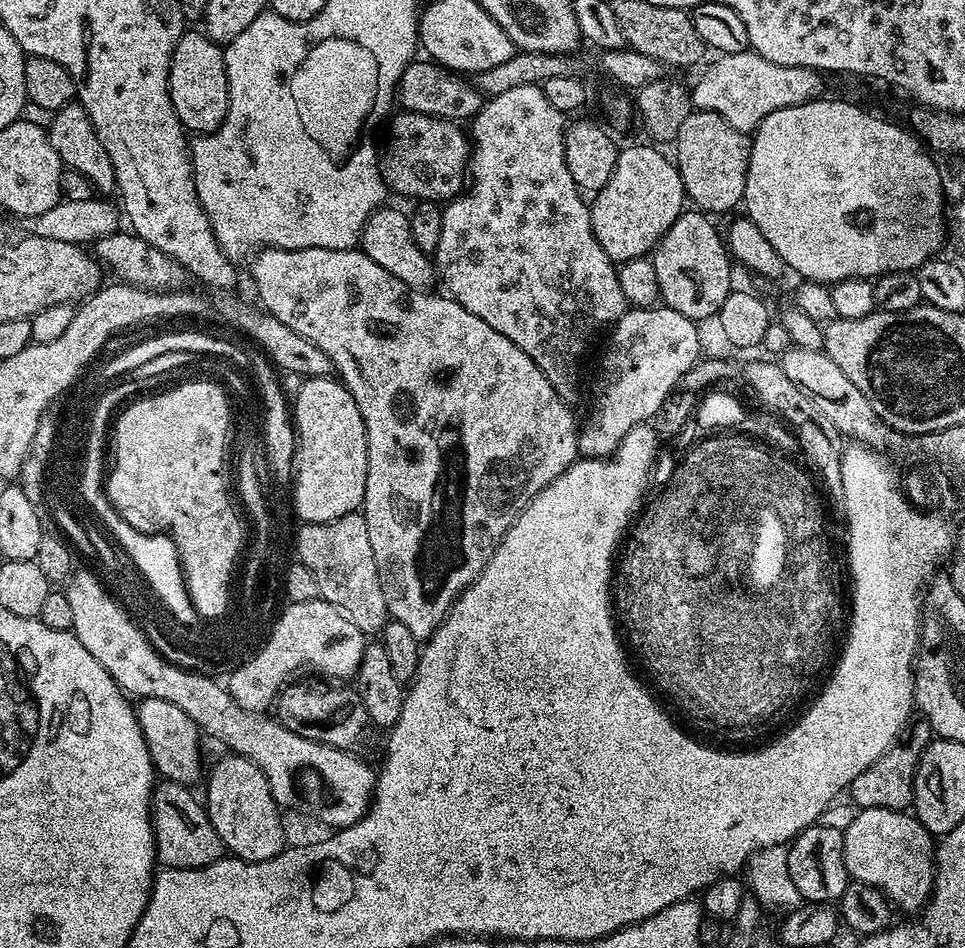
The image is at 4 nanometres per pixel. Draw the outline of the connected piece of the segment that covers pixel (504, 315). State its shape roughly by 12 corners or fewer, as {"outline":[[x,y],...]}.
{"outline":[[539,84],[481,103],[447,295],[572,406],[626,310]]}

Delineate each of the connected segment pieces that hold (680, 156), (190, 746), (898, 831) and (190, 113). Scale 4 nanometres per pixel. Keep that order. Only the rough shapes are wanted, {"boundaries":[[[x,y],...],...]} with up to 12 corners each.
{"boundaries":[[[693,110],[674,163],[699,211],[741,207],[749,133]],[[143,698],[136,721],[164,780],[195,785],[201,729],[174,702]],[[861,808],[843,825],[855,883],[919,913],[937,845],[908,810]],[[203,31],[174,46],[168,93],[189,133],[220,128],[224,48]]]}

